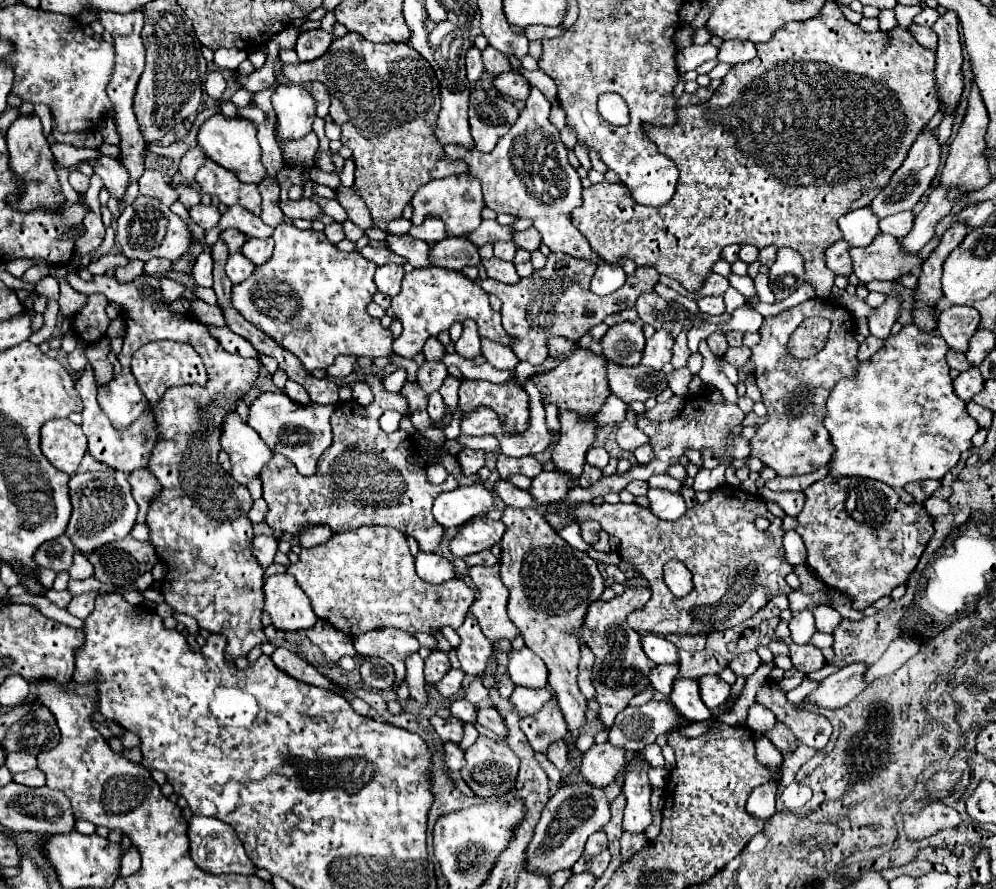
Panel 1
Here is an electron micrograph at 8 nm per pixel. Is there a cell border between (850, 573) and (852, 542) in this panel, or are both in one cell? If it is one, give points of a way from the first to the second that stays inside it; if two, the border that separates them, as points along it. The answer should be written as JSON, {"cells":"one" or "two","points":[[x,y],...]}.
{"cells":"one","points":[[848,557]]}

